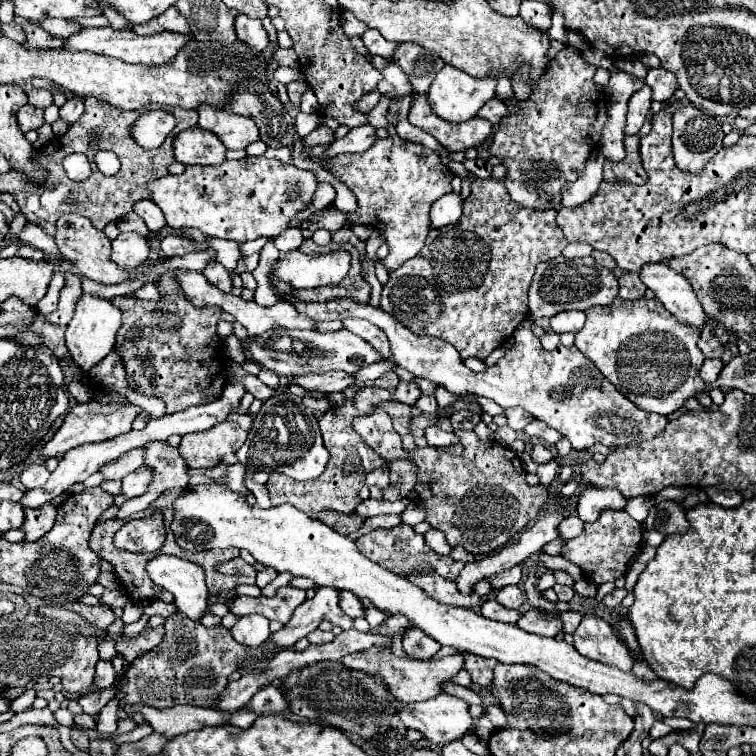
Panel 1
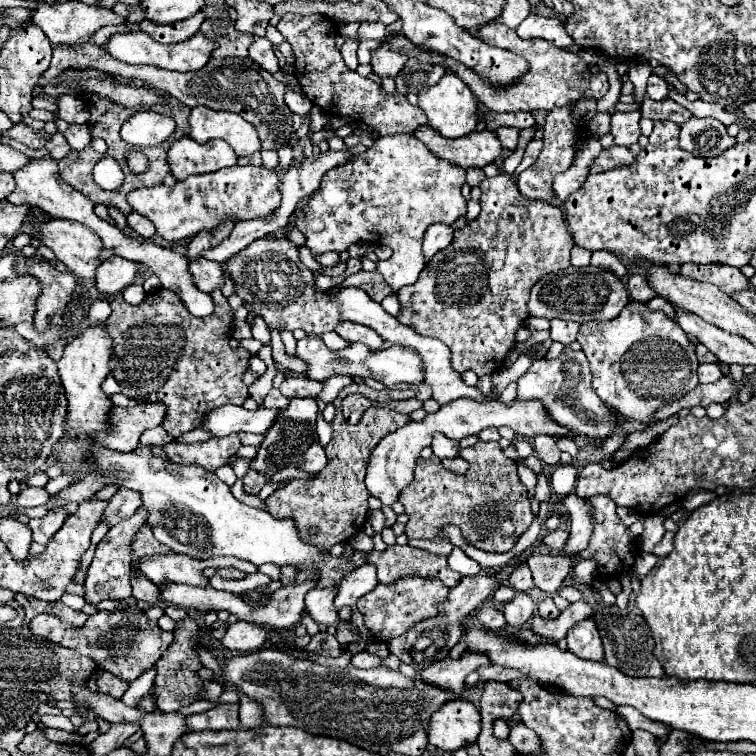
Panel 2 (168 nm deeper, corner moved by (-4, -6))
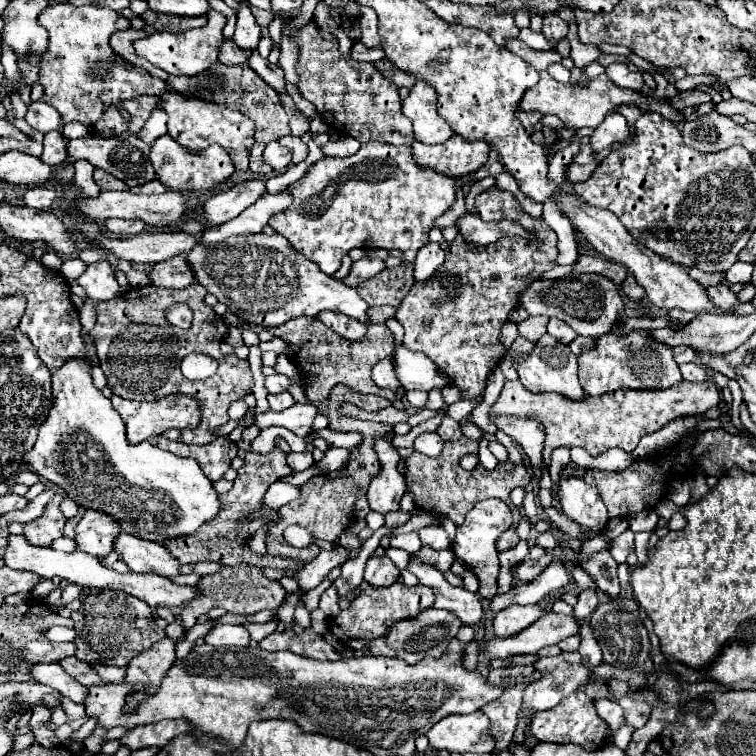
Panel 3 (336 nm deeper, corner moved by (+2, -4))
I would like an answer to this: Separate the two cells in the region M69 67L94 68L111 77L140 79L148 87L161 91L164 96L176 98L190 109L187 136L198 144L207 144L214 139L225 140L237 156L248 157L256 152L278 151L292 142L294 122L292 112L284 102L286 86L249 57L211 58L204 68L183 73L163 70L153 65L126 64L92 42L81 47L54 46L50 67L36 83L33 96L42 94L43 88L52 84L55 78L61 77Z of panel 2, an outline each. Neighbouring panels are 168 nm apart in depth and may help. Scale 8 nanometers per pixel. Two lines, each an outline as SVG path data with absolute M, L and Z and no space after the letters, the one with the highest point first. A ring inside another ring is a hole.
M87 42L81 47L53 47L53 55L48 70L36 83L33 96L43 93L43 88L52 84L55 78L61 77L69 67L76 69L94 68L111 77L122 77L127 80L140 79L145 85L161 91L164 96L172 96L188 109L196 106L207 106L212 110L229 111L241 114L244 120L253 124L260 140L261 151L278 151L282 146L292 142L293 119L290 108L284 102L286 86L278 82L273 74L264 71L254 60L244 58L211 58L200 70L192 72L175 72L163 70L153 65L132 65L121 62L98 44Z
M196 106L188 115L189 133L187 136L198 144L209 140L225 140L239 157L248 157L261 152L258 132L253 124L241 114L217 111L207 106Z

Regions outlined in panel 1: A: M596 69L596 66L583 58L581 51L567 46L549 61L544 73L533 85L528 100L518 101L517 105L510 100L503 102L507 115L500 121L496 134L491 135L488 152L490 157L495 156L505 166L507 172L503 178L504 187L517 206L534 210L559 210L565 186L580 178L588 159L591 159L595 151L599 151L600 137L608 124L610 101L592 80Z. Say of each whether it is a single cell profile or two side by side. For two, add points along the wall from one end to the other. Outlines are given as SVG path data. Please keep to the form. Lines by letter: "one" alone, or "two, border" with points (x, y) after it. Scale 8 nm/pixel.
A: one

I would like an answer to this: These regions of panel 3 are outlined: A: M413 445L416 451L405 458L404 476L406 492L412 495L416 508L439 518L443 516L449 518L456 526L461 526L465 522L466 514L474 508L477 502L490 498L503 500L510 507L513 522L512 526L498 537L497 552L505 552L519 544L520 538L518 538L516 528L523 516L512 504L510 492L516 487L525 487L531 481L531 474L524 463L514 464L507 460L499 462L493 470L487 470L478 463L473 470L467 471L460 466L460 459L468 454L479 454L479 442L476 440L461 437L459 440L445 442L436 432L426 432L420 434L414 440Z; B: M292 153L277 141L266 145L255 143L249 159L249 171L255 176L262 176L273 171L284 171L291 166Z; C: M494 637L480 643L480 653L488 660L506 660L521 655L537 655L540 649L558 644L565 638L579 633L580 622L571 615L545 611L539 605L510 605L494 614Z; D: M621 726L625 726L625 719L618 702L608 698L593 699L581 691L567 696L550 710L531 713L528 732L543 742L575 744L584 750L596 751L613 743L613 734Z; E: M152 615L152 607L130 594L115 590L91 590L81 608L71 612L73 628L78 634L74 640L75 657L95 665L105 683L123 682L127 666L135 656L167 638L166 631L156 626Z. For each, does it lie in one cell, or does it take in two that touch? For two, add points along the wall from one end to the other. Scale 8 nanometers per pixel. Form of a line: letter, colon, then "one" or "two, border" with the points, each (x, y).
A: two, border (445, 442), (441, 451), (435, 457), (416, 451)
B: two, border (265, 145), (262, 152), (262, 160), (273, 170)
C: two, border (545, 612), (530, 625), (512, 636), (495, 635)
D: two, border (594, 699), (595, 711), (608, 724), (606, 739), (608, 743)
E: two, border (94, 664), (101, 663), (104, 665), (126, 667)

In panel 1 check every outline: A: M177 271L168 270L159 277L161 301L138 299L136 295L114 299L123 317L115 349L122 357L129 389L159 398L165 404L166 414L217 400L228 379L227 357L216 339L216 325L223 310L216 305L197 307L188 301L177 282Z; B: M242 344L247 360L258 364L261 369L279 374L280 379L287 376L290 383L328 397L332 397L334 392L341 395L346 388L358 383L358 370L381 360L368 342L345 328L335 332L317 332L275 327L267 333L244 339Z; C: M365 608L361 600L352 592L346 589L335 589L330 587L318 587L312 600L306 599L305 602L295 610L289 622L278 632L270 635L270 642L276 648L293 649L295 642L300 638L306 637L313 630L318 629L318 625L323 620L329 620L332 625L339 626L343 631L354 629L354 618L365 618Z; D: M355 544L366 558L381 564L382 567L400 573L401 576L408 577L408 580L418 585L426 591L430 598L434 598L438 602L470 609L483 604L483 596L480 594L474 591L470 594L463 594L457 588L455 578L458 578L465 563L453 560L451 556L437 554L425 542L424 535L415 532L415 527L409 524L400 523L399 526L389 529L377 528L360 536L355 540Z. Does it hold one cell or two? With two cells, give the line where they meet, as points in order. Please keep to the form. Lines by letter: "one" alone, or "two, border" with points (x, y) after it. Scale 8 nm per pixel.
A: one
B: two, border (355, 374), (343, 370), (331, 370), (319, 373), (304, 373), (289, 379)
C: two, border (338, 589), (338, 605), (352, 619)
D: two, border (406, 576), (415, 572), (435, 571), (444, 578), (454, 581)

